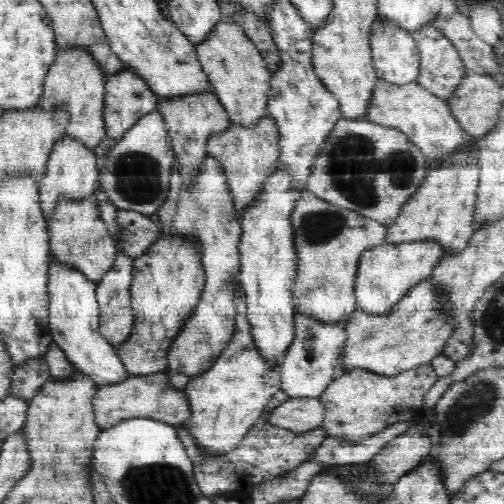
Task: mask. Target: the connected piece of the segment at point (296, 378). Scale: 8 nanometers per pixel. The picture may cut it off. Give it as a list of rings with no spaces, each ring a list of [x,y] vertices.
[[[296,308],[296,314],[295,314],[295,320],[294,320],[295,338],[294,338],[293,342],[290,344],[290,346],[287,348],[286,354],[283,355],[282,362],[280,362],[280,366],[278,367],[280,377],[281,377],[280,389],[282,389],[282,391],[286,392],[286,394],[289,396],[289,398],[296,398],[296,397],[316,398],[316,397],[319,397],[326,390],[326,388],[328,388],[329,383],[334,381],[337,378],[338,366],[340,366],[343,362],[342,356],[344,356],[344,348],[346,347],[346,344],[349,339],[348,322],[349,322],[349,316],[346,320],[336,320],[334,323],[322,322],[320,319],[314,319],[313,316],[310,316],[309,312],[305,311],[305,308]]]

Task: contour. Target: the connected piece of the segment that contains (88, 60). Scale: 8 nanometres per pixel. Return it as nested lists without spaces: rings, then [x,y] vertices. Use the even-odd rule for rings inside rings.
[[[59,47],[45,76],[43,96],[39,102],[42,108],[68,108],[69,125],[65,135],[81,139],[87,147],[97,147],[106,136],[105,129],[105,96],[106,78],[100,63],[86,47]]]

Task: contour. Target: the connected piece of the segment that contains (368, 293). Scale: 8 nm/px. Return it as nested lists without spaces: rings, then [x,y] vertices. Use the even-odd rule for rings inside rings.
[[[435,239],[384,242],[380,246],[365,250],[358,262],[357,280],[354,284],[358,309],[368,314],[388,314],[415,284],[432,276],[442,255],[441,243]]]

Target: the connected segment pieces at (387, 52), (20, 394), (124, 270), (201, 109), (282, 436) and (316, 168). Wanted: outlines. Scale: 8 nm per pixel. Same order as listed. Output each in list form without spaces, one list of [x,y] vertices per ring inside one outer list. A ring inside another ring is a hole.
[[[378,11],[370,42],[373,67],[380,78],[395,84],[417,80],[420,57],[410,31]]]
[[[30,358],[22,366],[15,368],[10,385],[10,395],[30,402],[31,398],[42,388],[43,383],[49,380],[49,367],[42,358]]]
[[[117,256],[111,269],[97,283],[96,297],[99,303],[101,336],[111,346],[118,347],[126,342],[134,328],[135,311],[131,303],[130,287],[133,281],[133,261],[128,256]]]
[[[206,88],[189,95],[171,96],[170,99],[159,101],[157,111],[164,117],[168,129],[174,156],[180,163],[180,171],[184,176],[194,176],[199,170],[199,164],[207,156],[208,138],[215,132],[222,131],[230,125],[229,114],[221,104],[215,91]]]
[[[258,419],[240,440],[239,446],[226,452],[207,451],[193,439],[192,431],[184,425],[176,425],[179,441],[183,443],[193,462],[193,475],[200,490],[210,498],[224,500],[248,500],[254,486],[264,488],[269,481],[280,480],[294,469],[308,462],[322,442],[328,438],[328,431],[322,424],[306,431],[293,431],[287,427],[270,424]],[[240,462],[240,468],[236,468]]]
[[[340,118],[319,147],[311,173],[307,175],[305,187],[318,198],[354,211],[378,222],[389,225],[397,216],[402,206],[409,201],[415,190],[419,189],[427,175],[426,157],[400,129],[382,126],[368,119]]]

